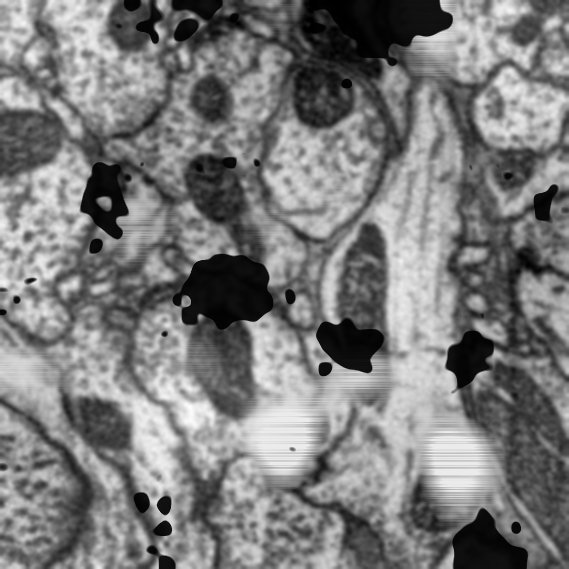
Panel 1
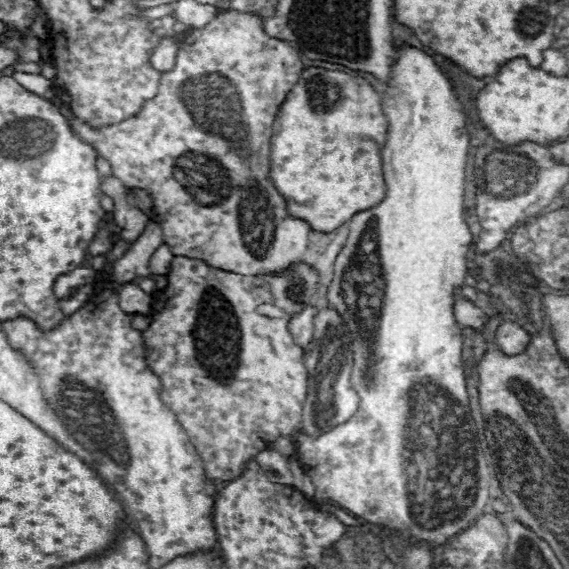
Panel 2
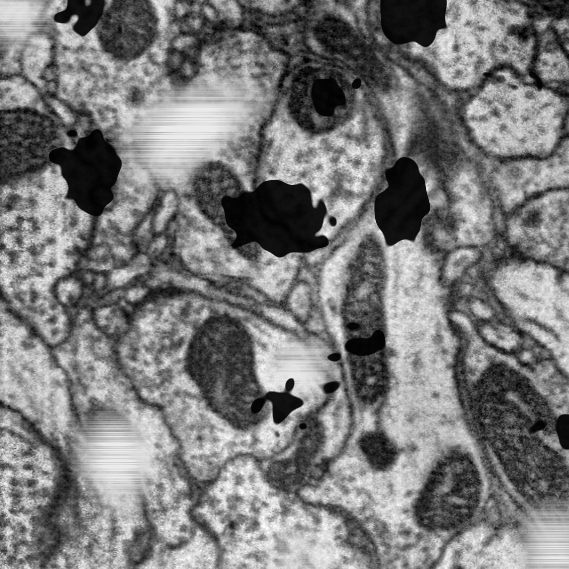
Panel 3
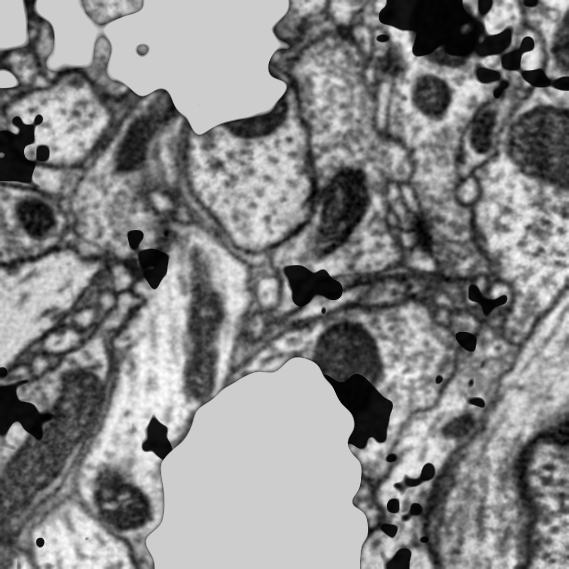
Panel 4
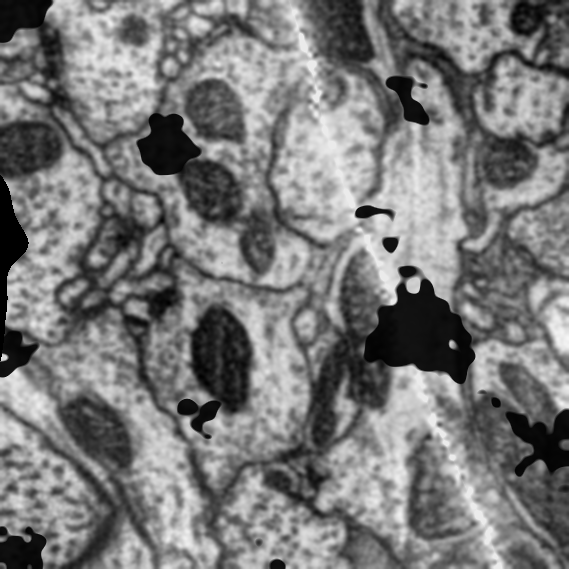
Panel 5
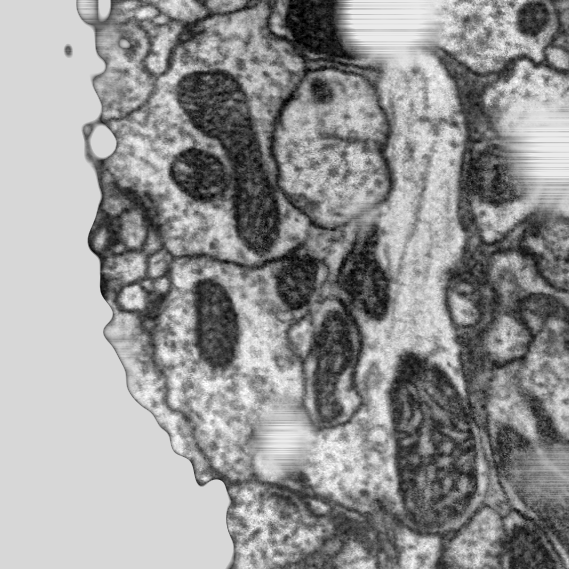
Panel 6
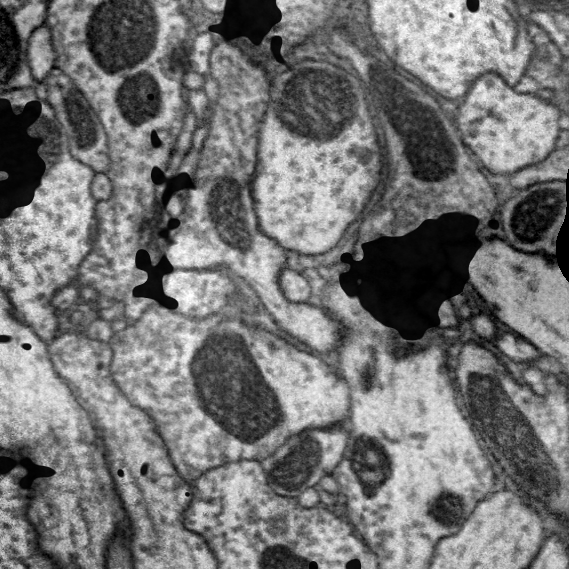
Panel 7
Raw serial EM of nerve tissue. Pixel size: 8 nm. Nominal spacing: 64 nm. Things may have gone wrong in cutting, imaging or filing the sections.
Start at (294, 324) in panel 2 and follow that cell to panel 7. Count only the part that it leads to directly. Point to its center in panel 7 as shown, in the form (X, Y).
(296, 288)

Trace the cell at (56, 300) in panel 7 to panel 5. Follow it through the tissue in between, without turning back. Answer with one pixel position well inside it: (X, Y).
(70, 296)

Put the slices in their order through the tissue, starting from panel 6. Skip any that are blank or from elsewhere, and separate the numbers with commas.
6, 2, 5, 1, 3, 4, 7

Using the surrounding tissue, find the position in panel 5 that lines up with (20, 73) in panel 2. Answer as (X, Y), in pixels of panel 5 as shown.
(23, 81)

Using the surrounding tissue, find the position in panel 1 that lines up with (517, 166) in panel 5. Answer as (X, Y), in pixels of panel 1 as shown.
(520, 174)

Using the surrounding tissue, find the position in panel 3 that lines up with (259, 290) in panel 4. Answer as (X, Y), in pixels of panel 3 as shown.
(309, 290)

